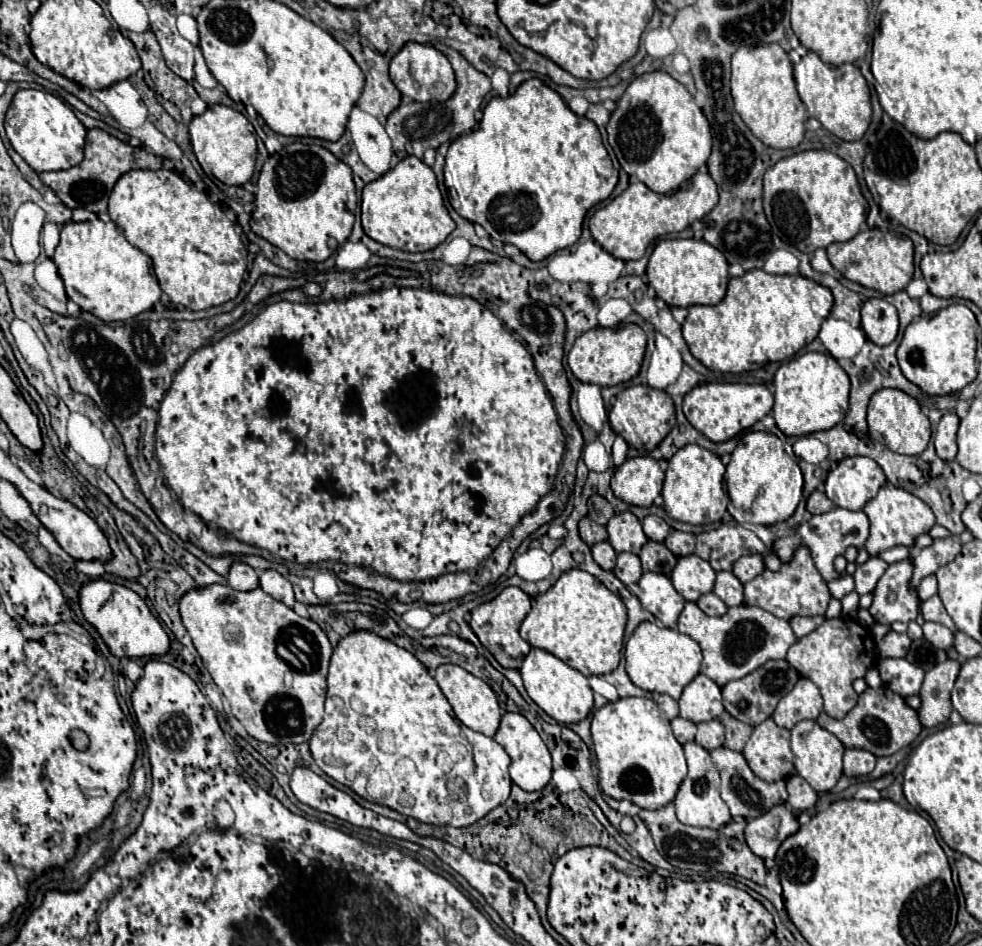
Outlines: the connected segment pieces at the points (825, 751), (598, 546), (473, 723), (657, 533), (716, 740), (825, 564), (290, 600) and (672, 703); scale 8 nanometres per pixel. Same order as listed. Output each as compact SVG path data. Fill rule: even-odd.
M799 721L793 729L791 729L791 749L795 755L795 771L819 793L825 793L829 789L833 789L839 781L839 777L843 775L843 743L829 733L827 729L823 729L817 721Z
M601 541L601 543L595 543L591 547L591 553L593 553L593 559L595 563L605 569L605 571L613 571L615 567L615 559L617 559L617 551L607 543L607 541Z
M441 665L441 667L437 667L435 679L437 679L441 691L445 693L445 697L449 699L449 703L453 705L455 717L463 725L467 725L469 729L479 731L479 733L483 733L487 737L495 735L495 731L499 729L499 723L501 723L501 707L497 703L497 697L493 693L493 689L483 679L471 675L469 671L461 669L457 665Z
M647 515L641 523L643 523L645 535L651 541L663 541L667 537L667 533L669 533L669 525L661 517L657 517L657 515Z
M713 719L713 721L705 721L705 723L699 723L697 725L697 735L695 735L695 741L705 747L707 751L713 751L717 747L723 745L725 741L725 735L723 735L723 725Z
M833 507L829 513L823 513L823 515L813 515L809 521L801 523L793 535L789 537L781 537L775 541L775 545L771 547L773 553L779 555L781 561L789 561L795 547L799 547L801 543L809 547L811 551L811 557L815 561L815 567L819 569L819 573L827 579L827 581L833 581L839 577L839 573L833 569L833 559L841 553L845 553L845 549L849 545L855 545L855 547L863 547L865 545L865 539L869 535L869 519L863 511L849 511L849 509L841 509L841 507Z
M265 569L261 575L259 575L259 585L263 591L267 591L271 597L283 601L285 605L293 607L295 603L295 597L293 597L293 589L291 589L291 583L281 575L277 573L275 569Z
M659 695L657 697L657 705L661 707L661 711L667 715L667 719L675 719L679 715L679 705L675 699L671 699L669 695Z

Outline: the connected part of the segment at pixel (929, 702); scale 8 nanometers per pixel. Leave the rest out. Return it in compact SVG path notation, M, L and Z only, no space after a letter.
M947 659L945 663L935 665L925 673L925 681L919 693L923 701L919 709L919 721L925 727L935 727L949 719L949 713L953 711L949 695L959 675L959 669L961 669L959 661Z

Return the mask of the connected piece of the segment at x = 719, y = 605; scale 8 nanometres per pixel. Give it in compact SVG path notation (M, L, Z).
M705 593L697 599L697 605L701 611L705 611L707 615L723 615L727 611L727 605L715 595L715 593Z

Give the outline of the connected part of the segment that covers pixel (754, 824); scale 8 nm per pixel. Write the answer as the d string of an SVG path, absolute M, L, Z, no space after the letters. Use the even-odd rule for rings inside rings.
M775 805L761 817L751 819L747 825L747 845L761 859L775 857L779 845L799 829L797 815L787 805Z

